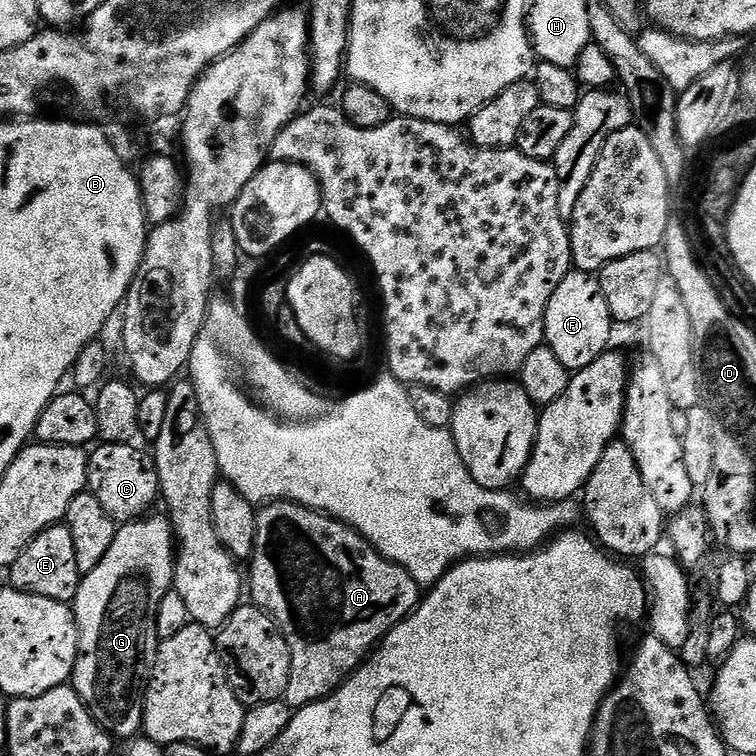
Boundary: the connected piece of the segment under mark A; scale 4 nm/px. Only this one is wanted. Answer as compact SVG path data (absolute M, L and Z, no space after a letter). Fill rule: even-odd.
M277 500L274 504L266 504L261 507L256 513L256 521L258 522L258 530L250 561L250 567L252 567L250 596L256 599L253 600L255 607L263 608L276 621L280 627L280 632L290 646L292 669L290 670L290 682L286 686L282 699L293 710L305 708L307 704L313 704L316 700L325 700L326 697L331 696L368 659L370 650L375 649L383 641L388 631L399 626L403 620L407 620L415 612L417 604L422 599L422 586L405 568L398 566L392 560L387 560L366 537L355 532L349 524L343 524L342 521L336 520L332 516L325 516L322 512L313 512L311 508L304 508L300 504Z

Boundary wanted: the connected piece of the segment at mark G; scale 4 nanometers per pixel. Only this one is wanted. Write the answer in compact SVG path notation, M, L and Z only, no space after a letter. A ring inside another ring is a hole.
M149 514L139 520L130 520L128 523L117 527L114 543L110 545L110 550L106 550L106 558L102 558L102 562L98 562L98 566L94 566L94 570L83 573L74 601L76 625L80 631L80 637L78 638L78 658L72 671L70 686L78 694L78 698L82 698L82 702L88 707L90 714L98 722L98 726L102 726L109 736L117 741L124 740L123 742L139 737L144 727L144 694L148 690L148 680L152 676L152 667L156 661L156 652L160 649L161 642L160 636L156 632L158 605L162 603L162 598L166 598L166 594L173 591L174 588L176 537L172 534L172 521L168 519L167 515L156 515Z

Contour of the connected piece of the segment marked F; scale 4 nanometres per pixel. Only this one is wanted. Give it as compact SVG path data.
M571 271L558 282L550 306L546 306L544 339L546 346L558 354L558 362L570 370L590 366L602 353L609 351L614 321L610 306L606 306L606 294L602 294L599 279L590 272Z

